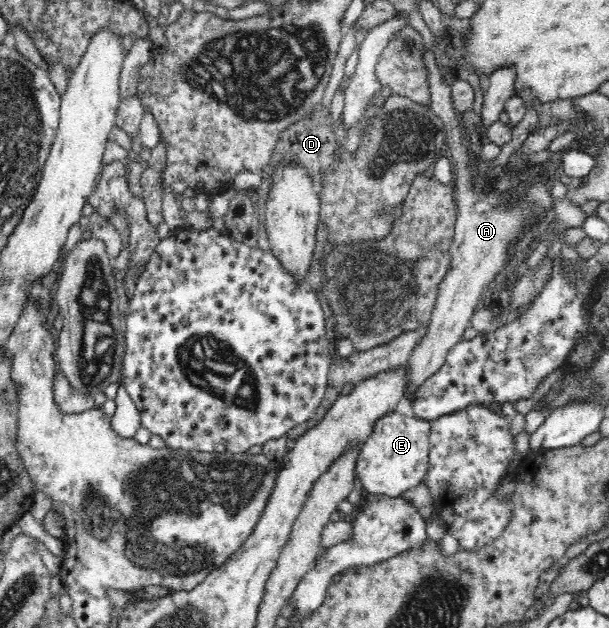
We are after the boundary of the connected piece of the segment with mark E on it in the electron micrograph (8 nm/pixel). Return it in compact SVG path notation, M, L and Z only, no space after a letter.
M390 412L376 421L371 435L359 447L356 461L356 473L362 487L367 489L373 497L378 494L387 497L400 497L403 492L408 492L413 487L422 483L429 469L429 421L424 418L415 419L407 415L399 415L398 412Z

